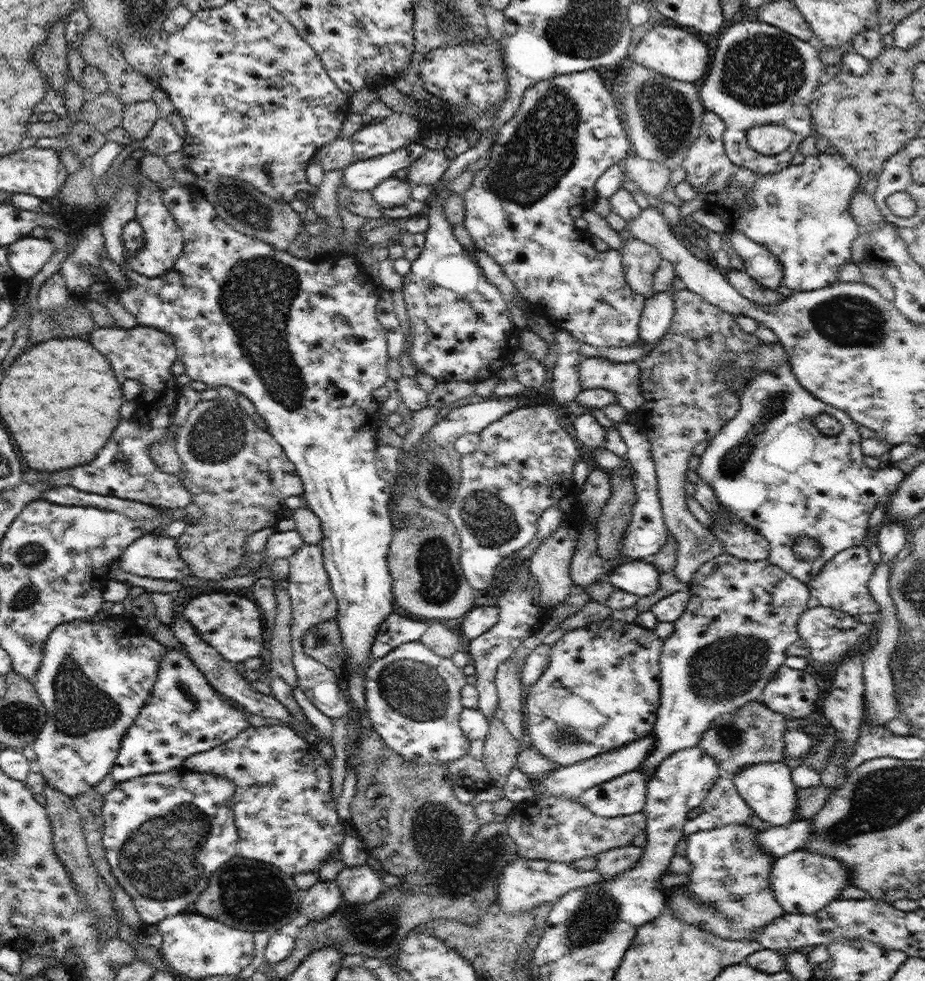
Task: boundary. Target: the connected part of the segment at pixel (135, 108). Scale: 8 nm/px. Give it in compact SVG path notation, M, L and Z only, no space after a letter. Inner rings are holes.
M153 100L128 104L123 109L121 127L126 129L134 141L142 141L159 119L160 112Z

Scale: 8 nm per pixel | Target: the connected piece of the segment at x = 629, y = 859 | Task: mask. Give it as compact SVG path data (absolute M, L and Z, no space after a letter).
M633 845L612 848L595 857L594 870L608 875L622 874L622 872L636 867L636 863L641 859L642 854L643 848L637 848Z

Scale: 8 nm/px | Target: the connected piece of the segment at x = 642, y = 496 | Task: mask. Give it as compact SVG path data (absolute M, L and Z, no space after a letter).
M623 420L620 423L615 423L615 427L626 444L626 460L634 468L634 487L636 487L636 504L634 504L628 528L624 532L624 540L620 544L620 554L633 559L651 559L664 546L664 543L668 540L669 532L663 520L651 445L646 439L644 432L640 431L636 424L633 425Z

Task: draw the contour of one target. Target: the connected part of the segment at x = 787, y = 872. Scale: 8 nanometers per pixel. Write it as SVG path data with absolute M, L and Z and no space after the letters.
M801 849L775 860L770 885L784 913L812 915L826 908L832 900L840 899L842 890L851 885L850 871L836 858Z

